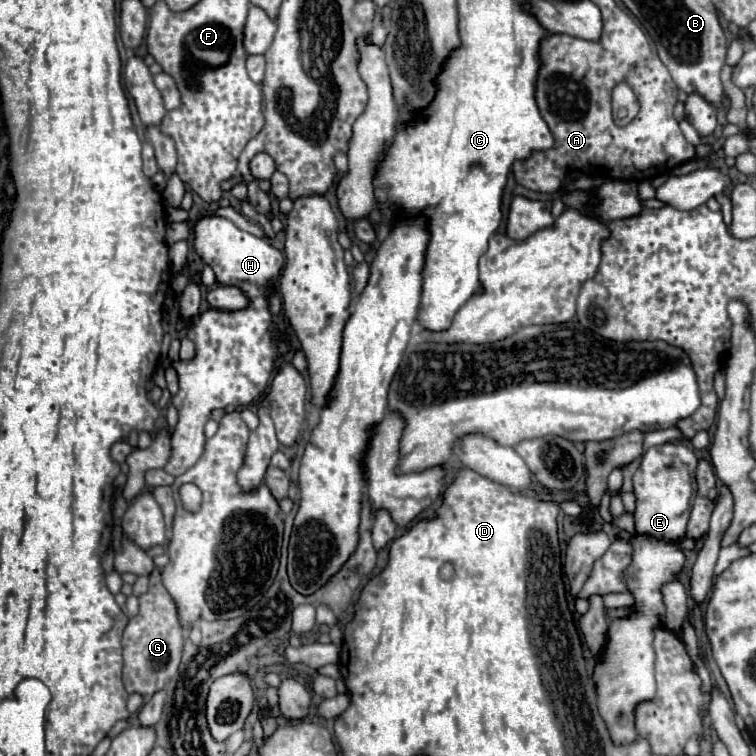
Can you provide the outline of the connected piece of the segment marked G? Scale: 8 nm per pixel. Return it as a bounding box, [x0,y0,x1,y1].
[123,568,183,696]

